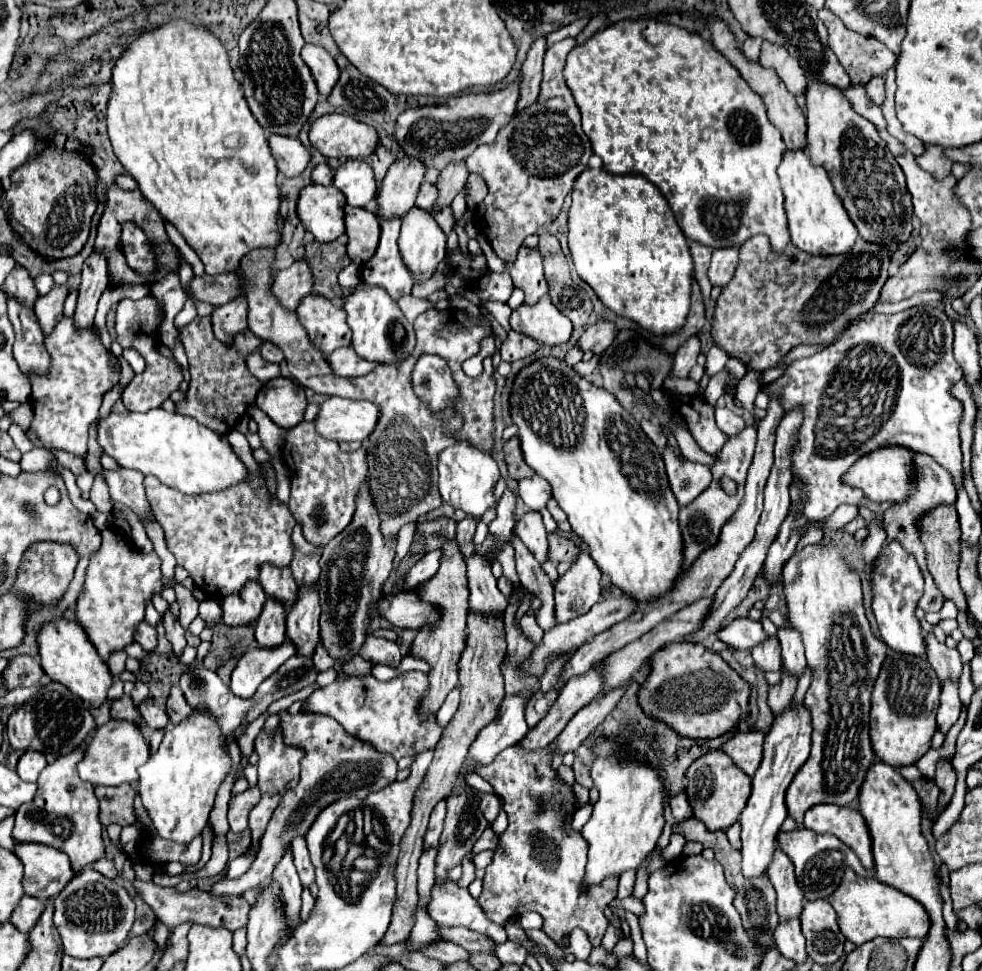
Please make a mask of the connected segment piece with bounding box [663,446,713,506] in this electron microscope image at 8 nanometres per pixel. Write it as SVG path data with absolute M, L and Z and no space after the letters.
M665 446L663 462L665 462L669 486L681 506L695 500L707 488L707 484L711 484L711 480L713 480L709 466L689 462L687 458L677 456L671 446Z

